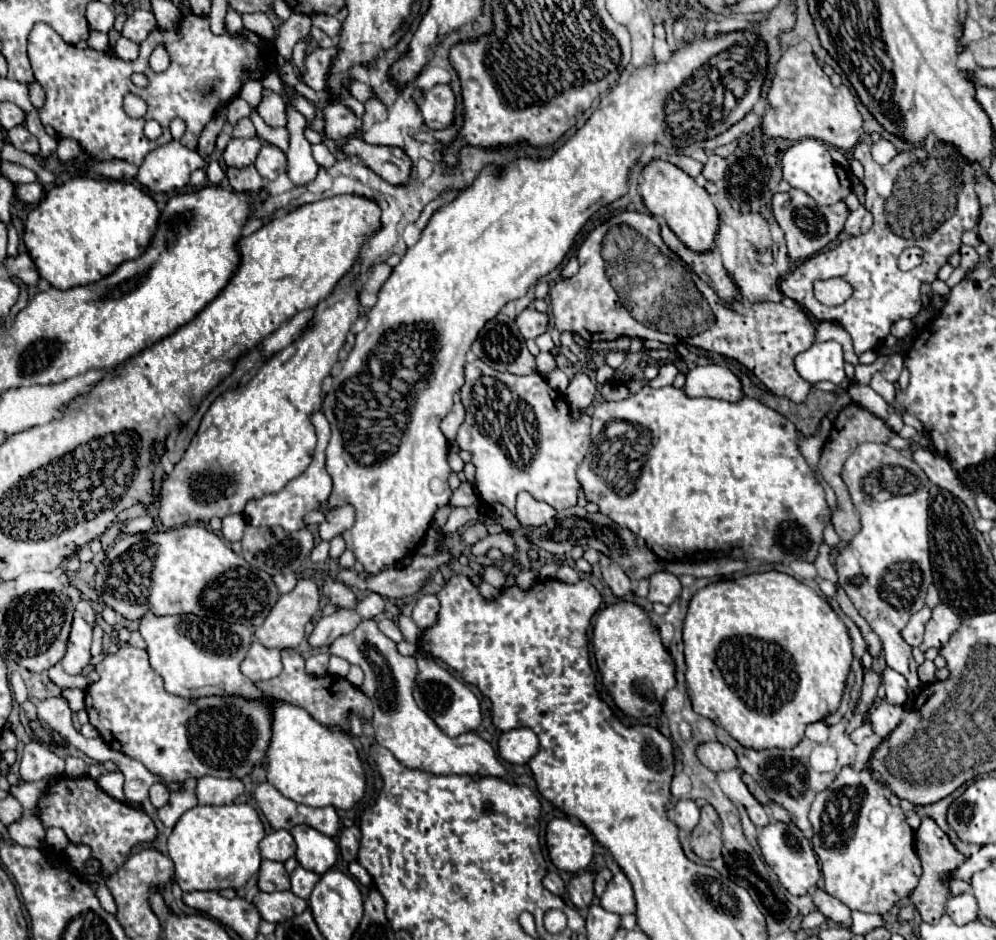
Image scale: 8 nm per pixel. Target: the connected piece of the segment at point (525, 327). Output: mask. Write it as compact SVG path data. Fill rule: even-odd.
M525 308L517 316L519 332L547 332L547 324L549 324L549 316L537 312L535 308Z

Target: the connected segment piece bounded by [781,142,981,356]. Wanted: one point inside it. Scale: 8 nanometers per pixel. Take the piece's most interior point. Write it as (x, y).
(917, 194)

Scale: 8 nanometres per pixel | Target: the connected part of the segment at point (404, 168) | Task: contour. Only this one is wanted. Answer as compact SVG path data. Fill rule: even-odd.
M351 138L343 144L343 150L349 156L359 156L363 162L377 172L383 180L393 186L405 186L413 168L411 158L401 148L391 146L371 146L361 138Z

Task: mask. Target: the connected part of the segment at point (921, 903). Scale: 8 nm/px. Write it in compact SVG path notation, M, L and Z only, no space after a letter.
M923 818L919 830L915 832L915 850L923 864L923 876L917 888L909 894L909 900L915 904L915 908L919 908L923 922L937 924L939 918L945 914L945 902L949 898L949 876L965 862L965 858L955 850L947 834L931 818Z

